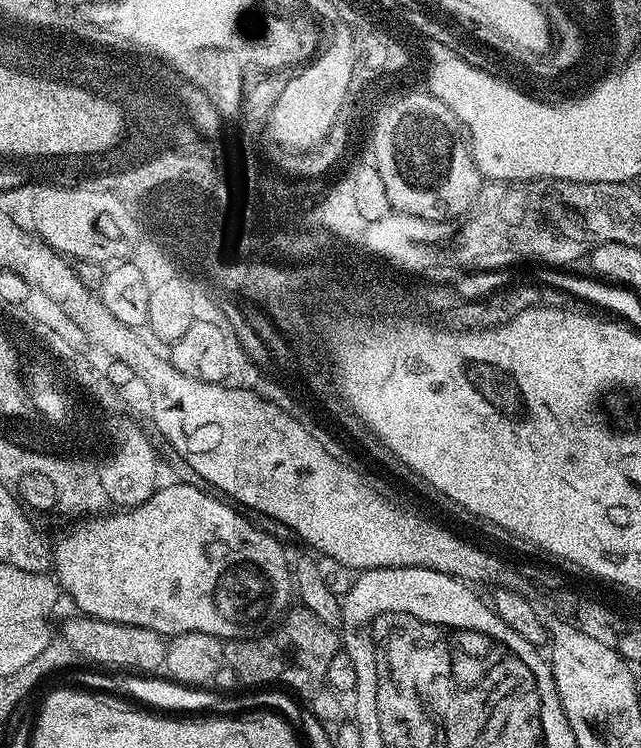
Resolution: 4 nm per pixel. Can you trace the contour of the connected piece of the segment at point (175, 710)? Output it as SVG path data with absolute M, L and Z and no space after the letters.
M126 674L122 676L122 680L120 682L123 690L132 698L144 703L145 707L157 710L168 710L170 714L200 714L202 710L208 710L210 714L215 714L218 716L236 716L243 712L254 712L256 708L272 708L276 710L277 715L280 715L283 719L288 720L289 723L296 724L301 721L301 713L302 708L299 707L292 699L294 699L289 693L285 691L278 690L280 692L272 692L276 690L260 690L258 694L254 694L252 696L246 696L244 698L232 698L236 696L227 696L219 691L216 691L212 688L201 688L198 686L184 685L179 684L176 681L167 679L162 676L147 676L140 674Z

